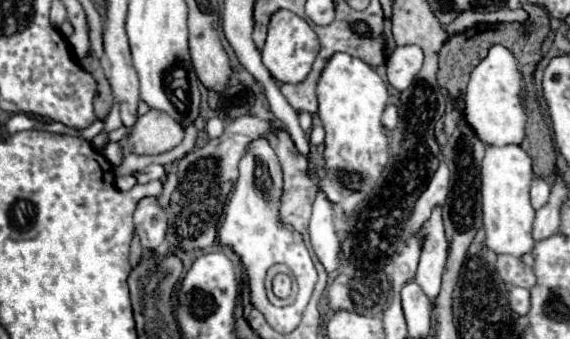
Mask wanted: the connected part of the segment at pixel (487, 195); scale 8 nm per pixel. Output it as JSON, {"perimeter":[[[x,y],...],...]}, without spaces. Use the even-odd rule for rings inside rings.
{"perimeter":[[[487,146],[481,166],[481,202],[483,202],[483,228],[487,232],[485,244],[497,254],[523,256],[535,246],[531,236],[535,210],[529,204],[529,186],[533,180],[531,158],[521,146]]]}

